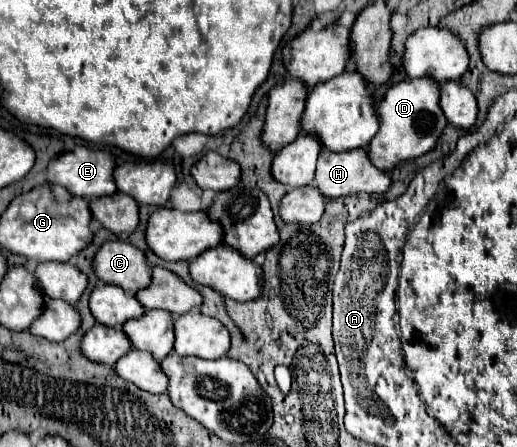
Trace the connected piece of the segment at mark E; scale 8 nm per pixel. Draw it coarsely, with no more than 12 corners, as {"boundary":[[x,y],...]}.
{"boundary":[[79,144],[51,162],[47,180],[75,196],[117,192],[109,148]]}

